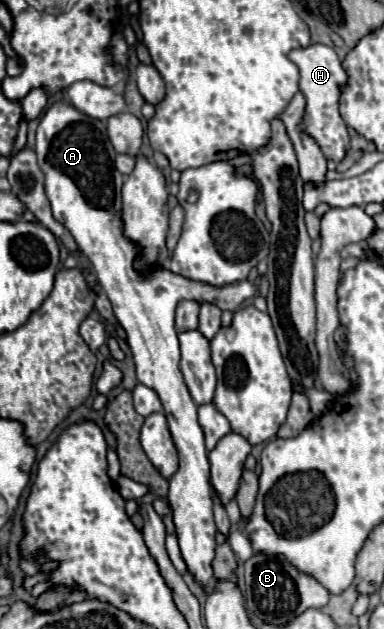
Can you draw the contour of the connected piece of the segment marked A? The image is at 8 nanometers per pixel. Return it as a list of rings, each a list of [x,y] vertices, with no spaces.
[[[56,101],[40,117],[40,125],[36,129],[36,153],[38,165],[46,175],[46,195],[52,205],[54,219],[72,233],[80,251],[92,263],[98,283],[106,291],[118,323],[128,333],[128,345],[136,361],[138,381],[152,387],[164,405],[168,427],[180,455],[180,467],[170,477],[168,493],[176,539],[188,573],[202,589],[208,589],[212,579],[212,559],[216,555],[216,523],[212,515],[212,487],[208,483],[210,465],[208,451],[204,447],[204,433],[196,417],[196,403],[192,403],[178,367],[180,349],[174,327],[174,309],[184,299],[196,299],[198,303],[208,301],[220,309],[236,311],[244,299],[252,299],[256,295],[256,287],[250,281],[236,281],[228,287],[212,287],[208,283],[196,283],[174,275],[168,269],[152,269],[146,277],[134,271],[132,263],[140,247],[128,241],[122,233],[120,189],[124,177],[114,165],[116,151],[106,135],[106,121],[92,119],[82,111],[76,111],[70,103]]]

